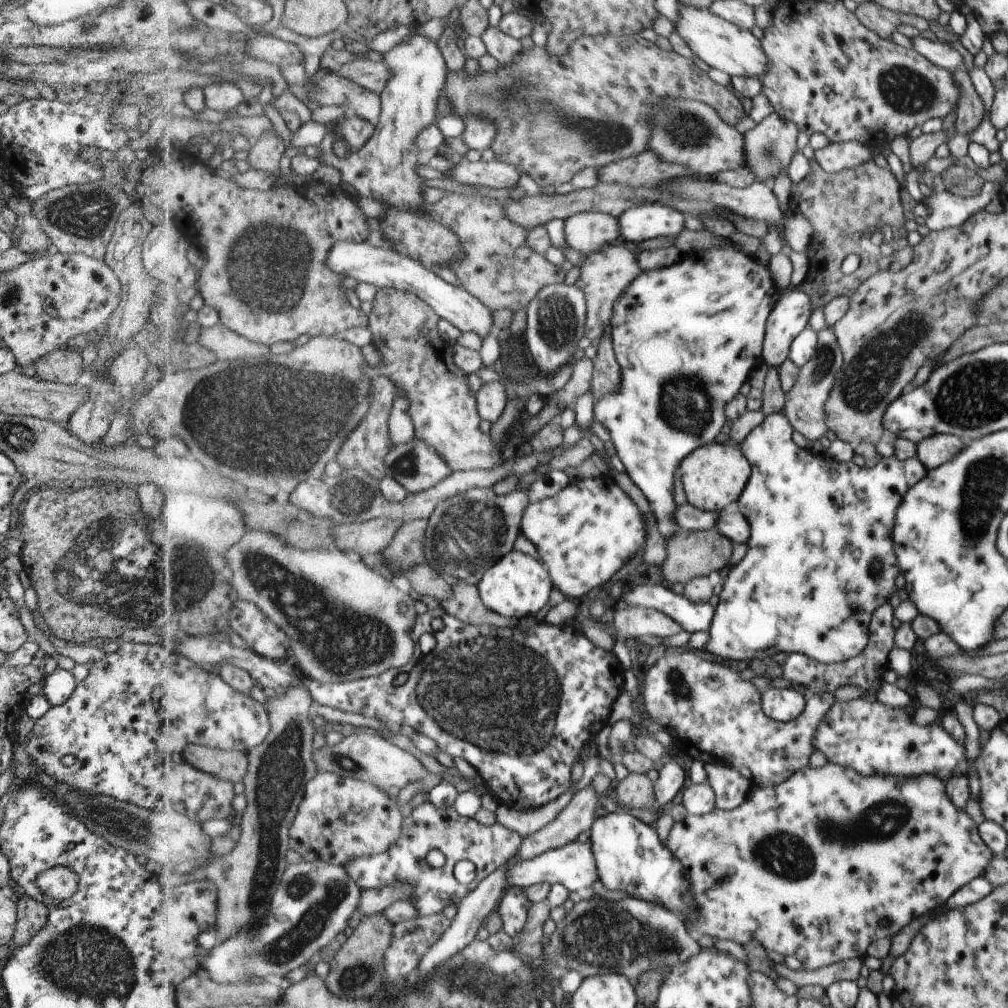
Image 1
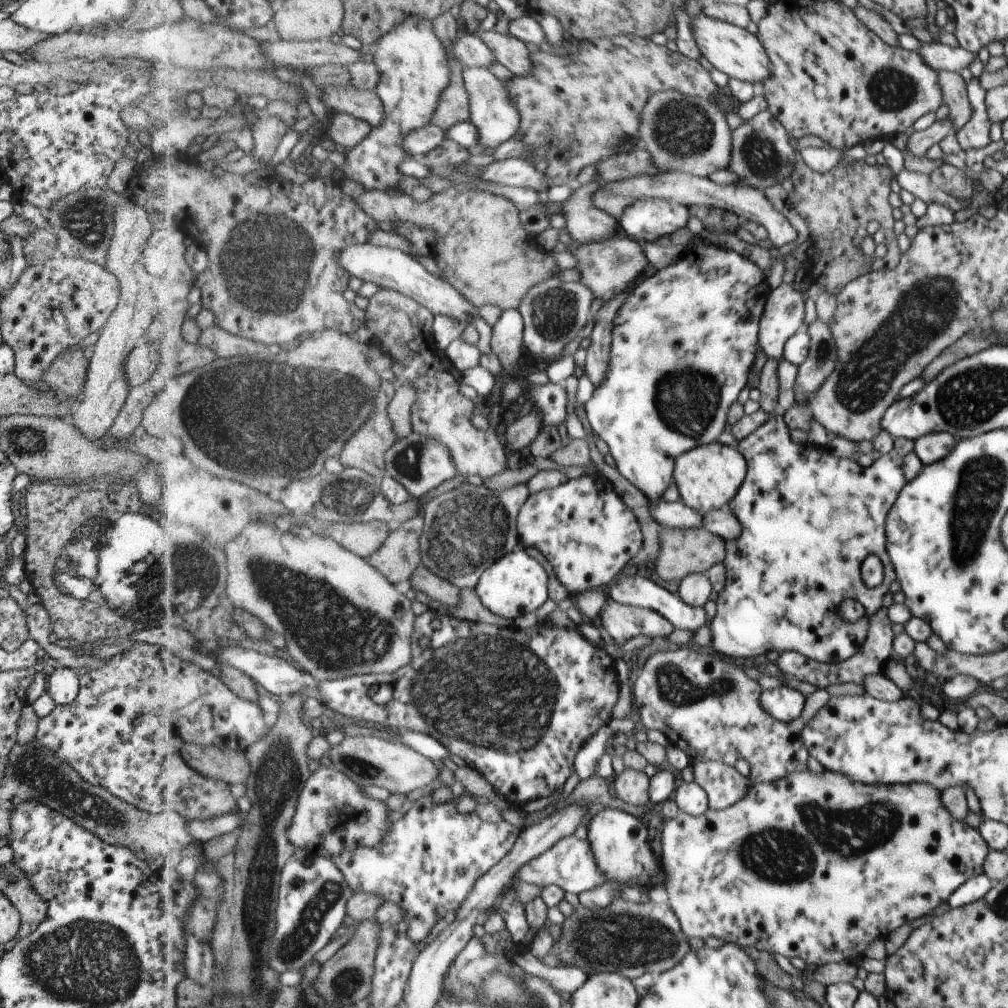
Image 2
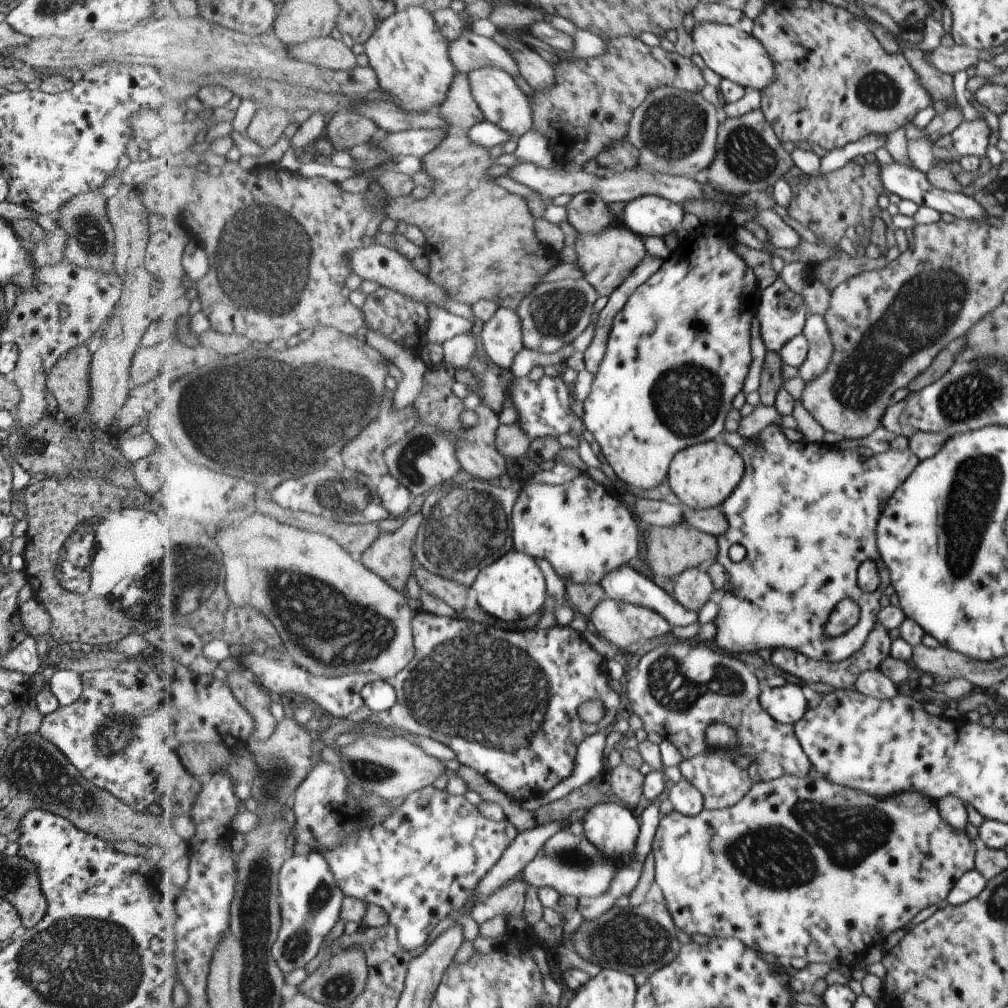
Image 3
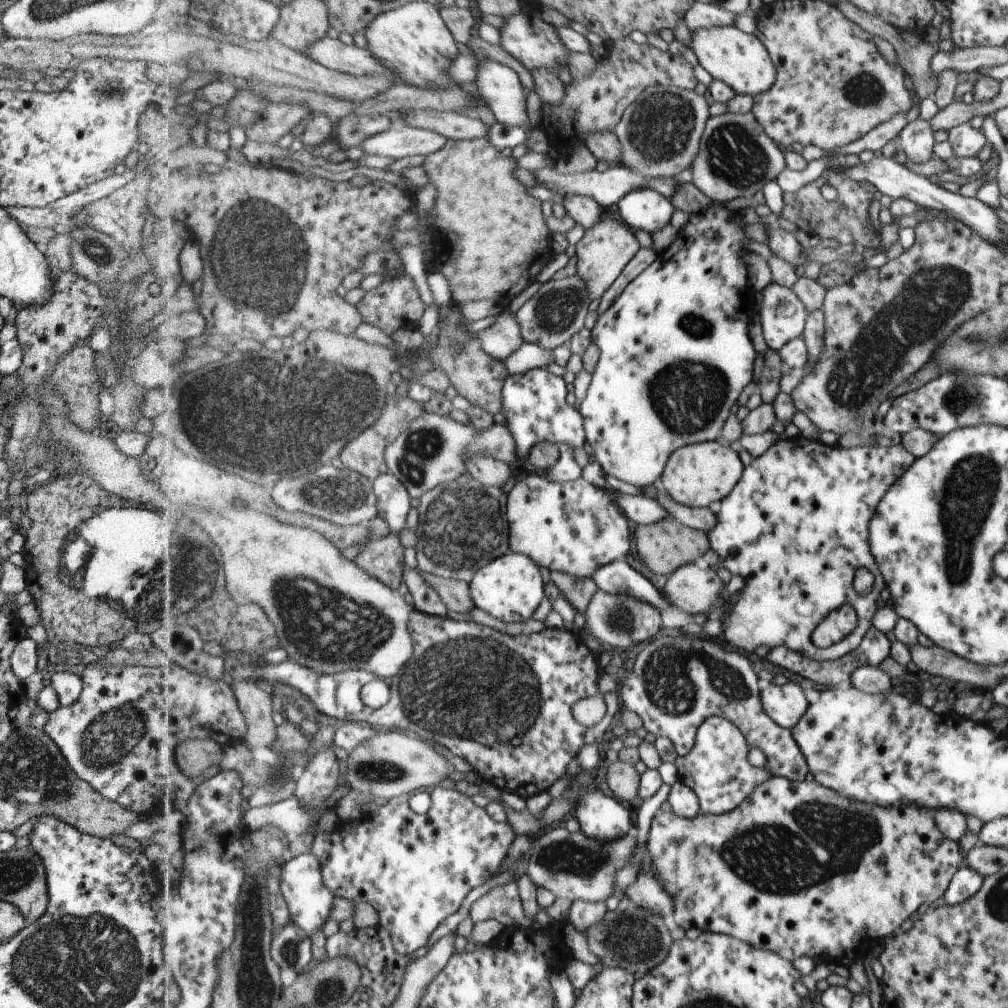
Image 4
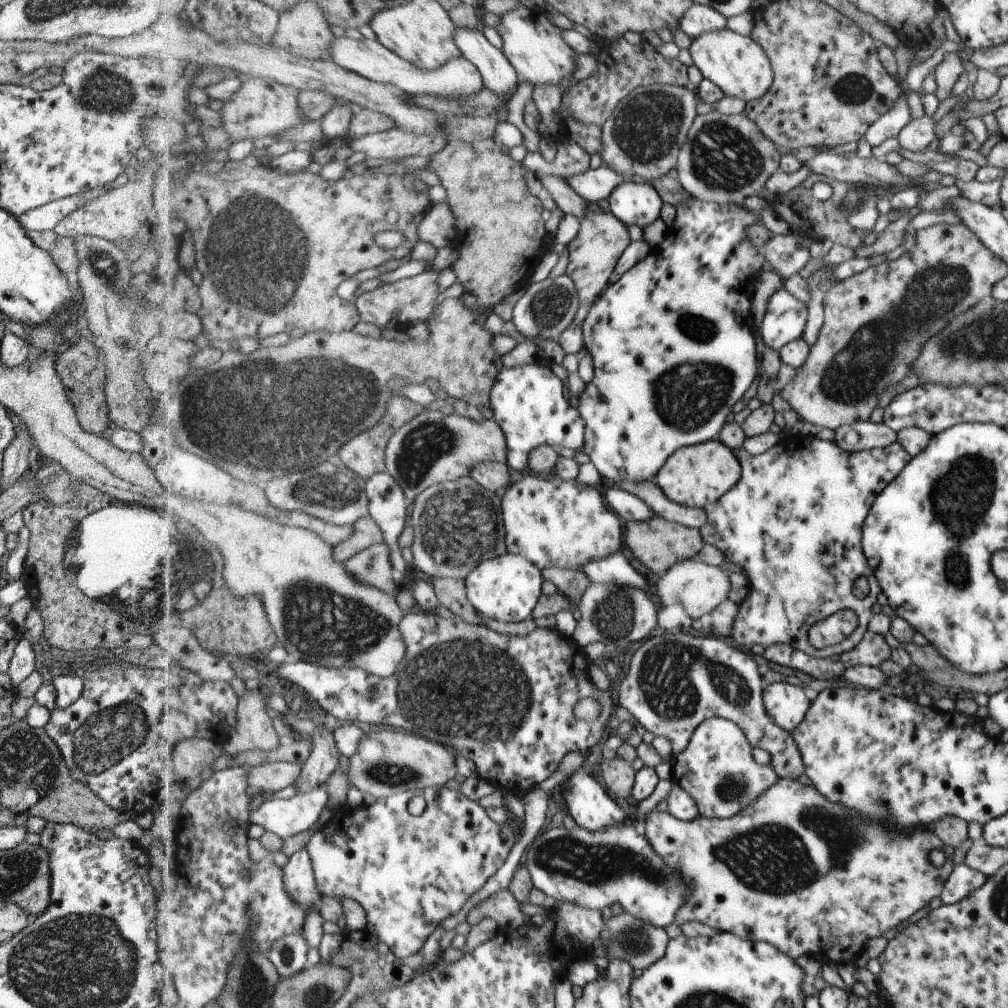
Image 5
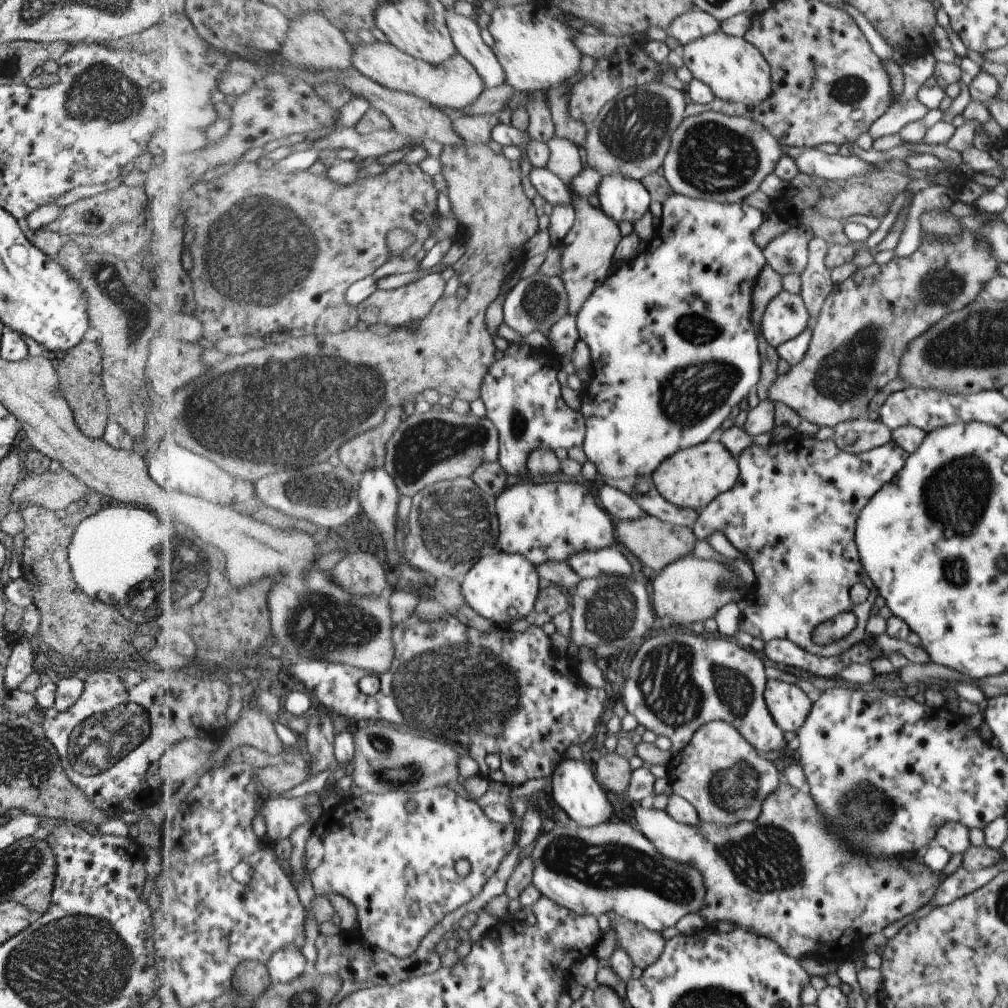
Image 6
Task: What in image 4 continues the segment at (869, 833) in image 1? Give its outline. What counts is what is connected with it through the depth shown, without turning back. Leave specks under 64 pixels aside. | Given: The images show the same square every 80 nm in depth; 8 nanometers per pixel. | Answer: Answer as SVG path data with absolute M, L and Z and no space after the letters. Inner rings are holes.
M772 777L761 784L740 807L732 812L717 815L714 813L700 813L696 818L686 818L678 813L660 811L653 824L650 835L649 857L655 865L655 873L661 885L674 898L676 910L673 924L679 925L685 930L701 928L703 932L722 933L732 935L754 946L774 951L792 962L796 958L809 956L817 963L830 961L840 956L836 950L842 950L844 954L854 950L866 950L868 936L876 934L892 934L896 932L902 922L914 914L922 904L932 905L938 898L942 899L944 893L950 888L954 876L967 864L967 856L962 855L960 840L953 841L948 838L938 827L931 810L918 805L900 805L880 808L869 805L840 794L837 790L828 788L818 779L797 781L786 777Z

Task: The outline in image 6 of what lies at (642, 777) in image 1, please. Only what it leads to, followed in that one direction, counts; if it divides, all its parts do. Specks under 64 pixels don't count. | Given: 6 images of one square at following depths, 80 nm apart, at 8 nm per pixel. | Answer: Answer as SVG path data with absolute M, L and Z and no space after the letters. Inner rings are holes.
M610 752L607 756L597 756L596 771L599 781L607 790L626 798L635 773L630 760L621 754Z

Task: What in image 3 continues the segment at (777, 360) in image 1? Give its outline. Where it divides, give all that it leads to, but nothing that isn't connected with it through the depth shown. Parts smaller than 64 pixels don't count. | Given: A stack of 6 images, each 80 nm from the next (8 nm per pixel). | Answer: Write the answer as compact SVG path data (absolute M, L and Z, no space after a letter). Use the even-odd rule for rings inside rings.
M782 278L764 292L764 302L760 306L761 336L768 352L782 353L784 348L796 336L800 336L807 329L808 304L804 295L796 294Z

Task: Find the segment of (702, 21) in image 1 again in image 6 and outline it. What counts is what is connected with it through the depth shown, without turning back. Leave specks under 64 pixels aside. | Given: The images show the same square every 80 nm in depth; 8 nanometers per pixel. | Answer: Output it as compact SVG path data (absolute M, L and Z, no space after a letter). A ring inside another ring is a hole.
M722 29L684 46L685 61L696 79L713 88L718 97L745 104L748 109L770 98L774 92L772 67L767 55L746 37L728 34Z

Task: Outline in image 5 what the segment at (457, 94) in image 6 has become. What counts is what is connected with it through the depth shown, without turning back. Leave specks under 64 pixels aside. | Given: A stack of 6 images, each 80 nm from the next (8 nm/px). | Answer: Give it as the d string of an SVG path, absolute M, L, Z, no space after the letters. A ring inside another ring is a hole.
M345 36L334 39L329 52L331 53L330 61L366 78L399 86L409 94L437 94L451 97L452 95L476 94L485 88L485 80L479 66L466 57L455 58L447 65L429 71L421 69L415 63L390 50L378 38L356 41Z

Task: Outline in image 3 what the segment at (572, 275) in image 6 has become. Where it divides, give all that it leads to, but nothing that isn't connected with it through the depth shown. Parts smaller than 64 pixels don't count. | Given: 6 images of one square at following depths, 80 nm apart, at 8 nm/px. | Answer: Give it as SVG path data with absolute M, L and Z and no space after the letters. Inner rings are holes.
M621 222L606 228L600 234L578 237L575 247L578 255L576 263L584 272L584 278L598 290L598 293L608 296L614 294L632 276L638 264L642 264L649 254L643 237Z

